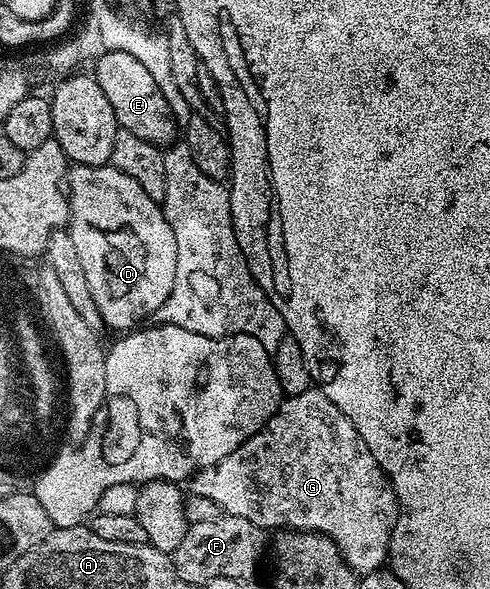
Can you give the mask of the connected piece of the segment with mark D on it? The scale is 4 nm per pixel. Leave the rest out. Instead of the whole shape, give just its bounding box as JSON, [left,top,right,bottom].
[66,163,178,331]

